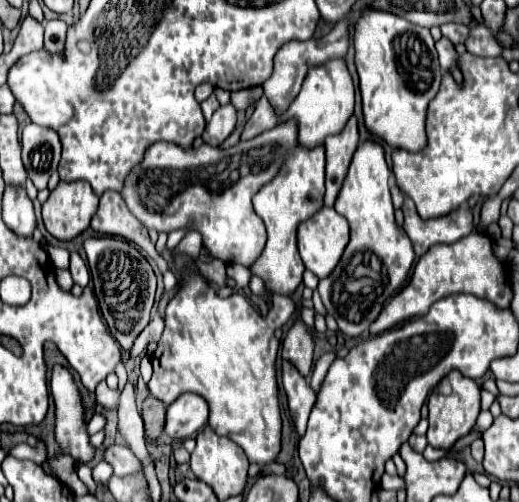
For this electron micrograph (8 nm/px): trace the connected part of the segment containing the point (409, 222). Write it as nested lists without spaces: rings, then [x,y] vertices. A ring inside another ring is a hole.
[[[405,197],[405,203],[401,209],[405,215],[403,229],[409,235],[417,257],[421,257],[431,245],[459,241],[461,237],[469,235],[475,229],[471,213],[463,207],[445,217],[427,219],[427,221],[423,221],[419,217],[419,213],[417,213],[413,201],[409,201],[409,197]]]

